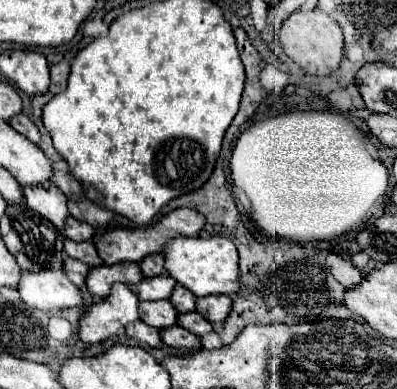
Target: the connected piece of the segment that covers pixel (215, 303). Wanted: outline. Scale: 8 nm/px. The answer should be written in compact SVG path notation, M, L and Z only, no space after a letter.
M208 295L196 299L196 313L200 313L214 325L224 323L230 309L232 309L232 299L228 295Z

